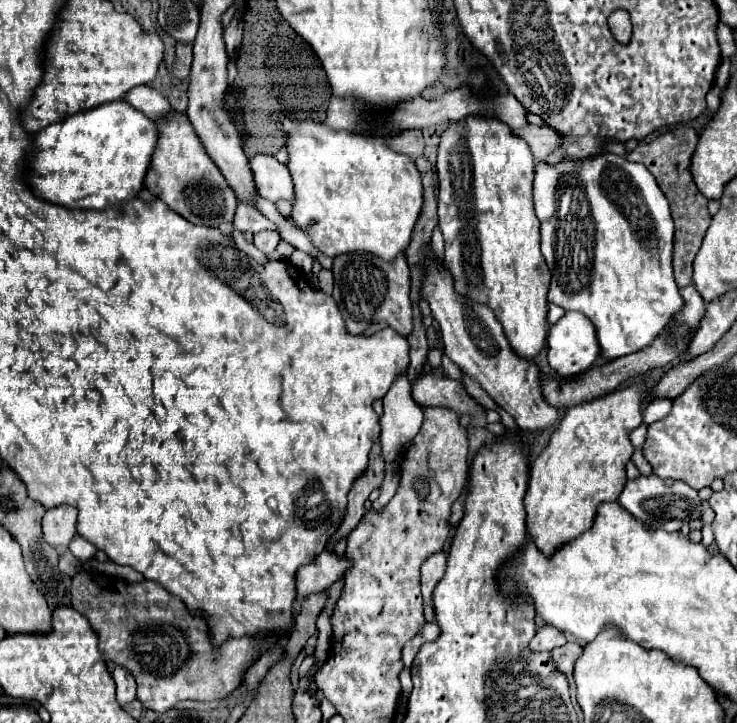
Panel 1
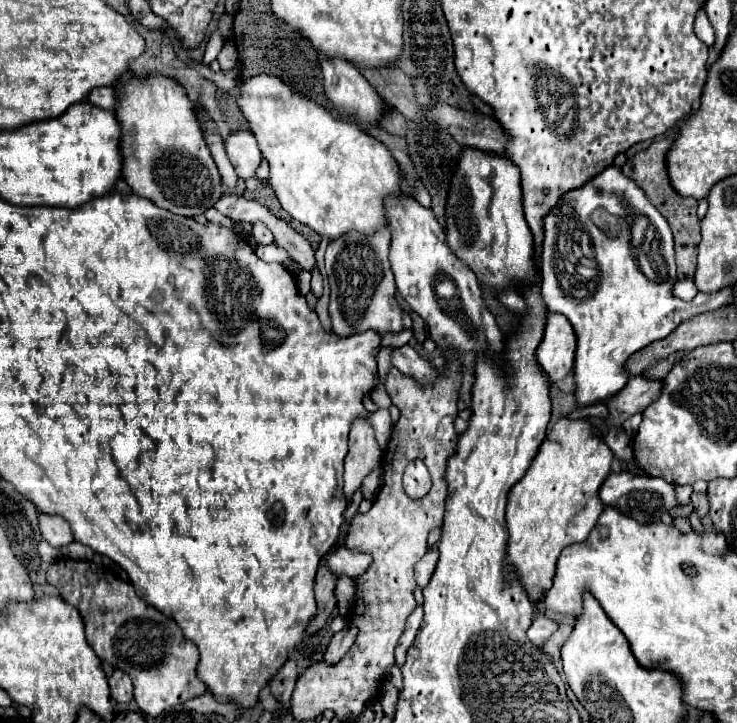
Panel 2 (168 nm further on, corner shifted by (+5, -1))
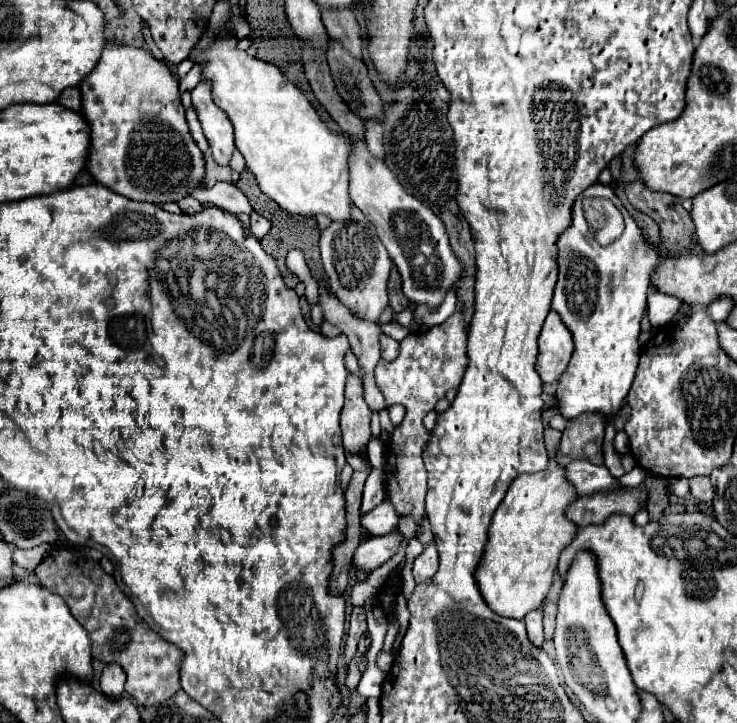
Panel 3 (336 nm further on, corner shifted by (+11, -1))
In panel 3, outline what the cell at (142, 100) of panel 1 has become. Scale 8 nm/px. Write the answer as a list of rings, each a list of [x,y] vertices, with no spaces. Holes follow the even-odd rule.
[[[67,88],[61,98],[57,98],[57,102],[65,108],[71,108],[73,112],[79,112],[81,110],[81,94],[79,94],[79,88]]]

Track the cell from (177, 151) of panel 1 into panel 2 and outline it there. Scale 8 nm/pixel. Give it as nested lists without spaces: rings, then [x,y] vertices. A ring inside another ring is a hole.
[[[131,74],[123,76],[123,80],[119,80],[119,106],[115,114],[123,128],[123,178],[135,194],[149,198],[159,208],[187,218],[201,216],[217,204],[217,200],[225,194],[219,170],[197,122],[195,106],[175,80],[161,74],[151,74],[147,78],[135,78]]]

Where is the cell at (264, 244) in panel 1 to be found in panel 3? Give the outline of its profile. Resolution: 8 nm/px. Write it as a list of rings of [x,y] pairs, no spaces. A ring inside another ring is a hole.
[[[257,212],[251,214],[251,226],[249,226],[249,230],[251,230],[257,238],[263,238],[263,236],[269,232],[269,228],[271,228],[271,222],[269,222],[267,218],[263,218],[263,216],[257,214]]]

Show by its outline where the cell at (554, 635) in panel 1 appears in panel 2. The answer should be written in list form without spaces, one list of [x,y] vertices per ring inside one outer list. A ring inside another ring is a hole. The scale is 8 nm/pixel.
[[[539,614],[533,618],[533,624],[527,630],[527,638],[531,640],[533,646],[543,648],[543,644],[555,634],[557,630],[557,622],[545,614]]]

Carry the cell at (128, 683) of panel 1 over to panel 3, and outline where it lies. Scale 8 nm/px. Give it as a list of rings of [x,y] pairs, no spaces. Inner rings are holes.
[[[117,664],[105,666],[105,670],[101,674],[101,692],[107,698],[119,698],[123,694],[123,686],[125,686],[125,672],[123,672],[123,668],[117,666]]]

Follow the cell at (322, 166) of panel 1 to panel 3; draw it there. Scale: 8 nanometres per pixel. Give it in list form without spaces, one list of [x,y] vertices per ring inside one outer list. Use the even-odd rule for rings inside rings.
[[[225,20],[223,26],[213,34],[213,42],[201,50],[191,50],[189,58],[203,68],[201,80],[211,84],[213,102],[229,116],[235,128],[235,146],[243,154],[249,172],[257,178],[261,192],[273,198],[283,210],[289,214],[299,216],[319,216],[325,214],[331,220],[347,220],[351,210],[349,200],[349,168],[347,168],[347,154],[349,154],[349,140],[345,134],[333,134],[325,122],[319,118],[315,108],[309,104],[305,94],[281,74],[281,70],[269,62],[263,62],[255,56],[249,56],[245,50],[237,48],[237,34],[231,20]]]

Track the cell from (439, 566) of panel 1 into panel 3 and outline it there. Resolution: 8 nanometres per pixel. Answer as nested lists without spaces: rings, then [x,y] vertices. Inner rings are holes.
[[[429,544],[429,546],[425,546],[425,552],[413,564],[415,582],[421,584],[421,582],[431,580],[435,576],[437,568],[439,568],[439,554],[437,554],[435,544]]]

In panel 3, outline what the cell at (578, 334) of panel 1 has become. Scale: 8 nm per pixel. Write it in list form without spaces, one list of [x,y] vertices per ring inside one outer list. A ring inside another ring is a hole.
[[[549,312],[543,330],[539,334],[539,354],[535,370],[541,382],[555,382],[563,374],[573,354],[573,336],[569,328],[561,322],[557,312]]]

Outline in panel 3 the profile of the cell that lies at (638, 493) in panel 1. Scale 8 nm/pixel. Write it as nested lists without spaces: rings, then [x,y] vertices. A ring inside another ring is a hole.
[[[571,460],[565,466],[565,478],[575,488],[577,496],[589,496],[589,492],[601,492],[601,488],[617,488],[617,480],[605,466],[589,460]]]

